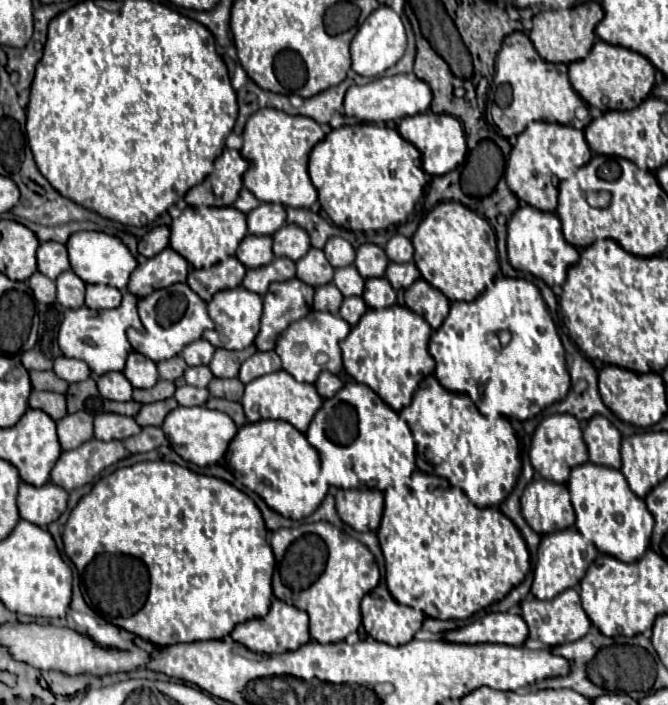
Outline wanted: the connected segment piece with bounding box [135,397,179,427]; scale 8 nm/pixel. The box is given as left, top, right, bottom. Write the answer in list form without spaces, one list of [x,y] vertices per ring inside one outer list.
[[[171,397],[169,401],[157,401],[153,405],[143,405],[139,415],[135,417],[135,421],[141,425],[141,427],[161,427],[163,425],[163,419],[167,417],[169,411],[173,411],[175,407],[179,407],[179,403]]]

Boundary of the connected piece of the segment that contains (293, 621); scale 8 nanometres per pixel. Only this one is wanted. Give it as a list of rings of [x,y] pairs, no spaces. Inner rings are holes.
[[[273,599],[271,609],[265,617],[261,619],[251,619],[245,623],[239,623],[233,633],[231,633],[233,641],[245,645],[247,649],[255,651],[255,653],[285,653],[285,651],[295,651],[301,645],[309,643],[309,617],[305,611],[299,611],[293,605],[285,605],[283,601]]]

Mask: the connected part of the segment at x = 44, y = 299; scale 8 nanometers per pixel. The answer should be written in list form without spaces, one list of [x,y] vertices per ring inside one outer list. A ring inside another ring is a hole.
[[[33,273],[29,279],[29,287],[33,291],[33,297],[39,303],[53,303],[55,301],[55,281],[51,281],[49,277],[45,277],[43,273]]]

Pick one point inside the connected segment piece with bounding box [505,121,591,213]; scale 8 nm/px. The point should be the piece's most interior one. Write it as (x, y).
(527, 174)

